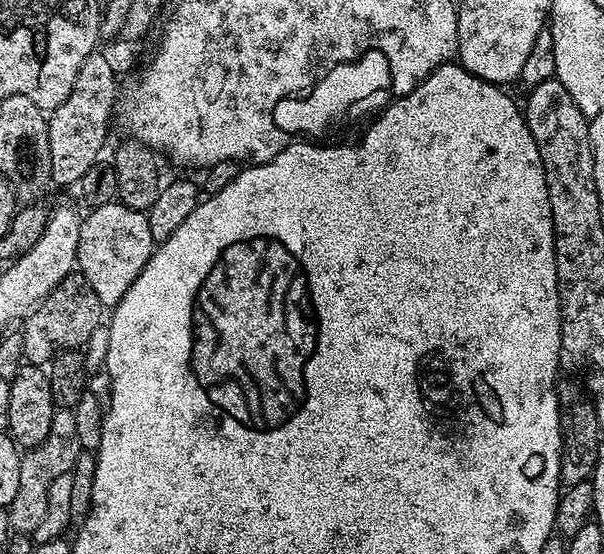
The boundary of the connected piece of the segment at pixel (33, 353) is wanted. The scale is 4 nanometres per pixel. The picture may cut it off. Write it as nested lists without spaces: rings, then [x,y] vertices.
[[[79,273],[67,275],[22,323],[24,357],[27,362],[47,365],[63,351],[83,348],[83,343],[100,327],[102,308],[98,293],[90,289],[90,281]]]

